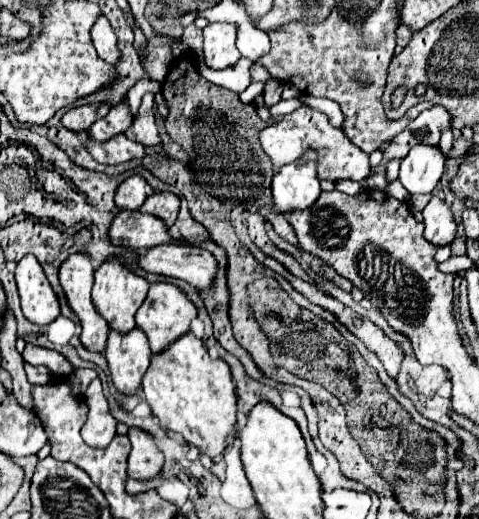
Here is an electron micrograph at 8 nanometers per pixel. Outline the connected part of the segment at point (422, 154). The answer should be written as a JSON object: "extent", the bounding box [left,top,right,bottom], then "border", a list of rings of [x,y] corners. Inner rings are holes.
{"extent":[398,145,446,193],"border":[[[416,145],[402,159],[398,181],[408,189],[408,193],[432,193],[442,177],[446,157],[440,147]]]}

